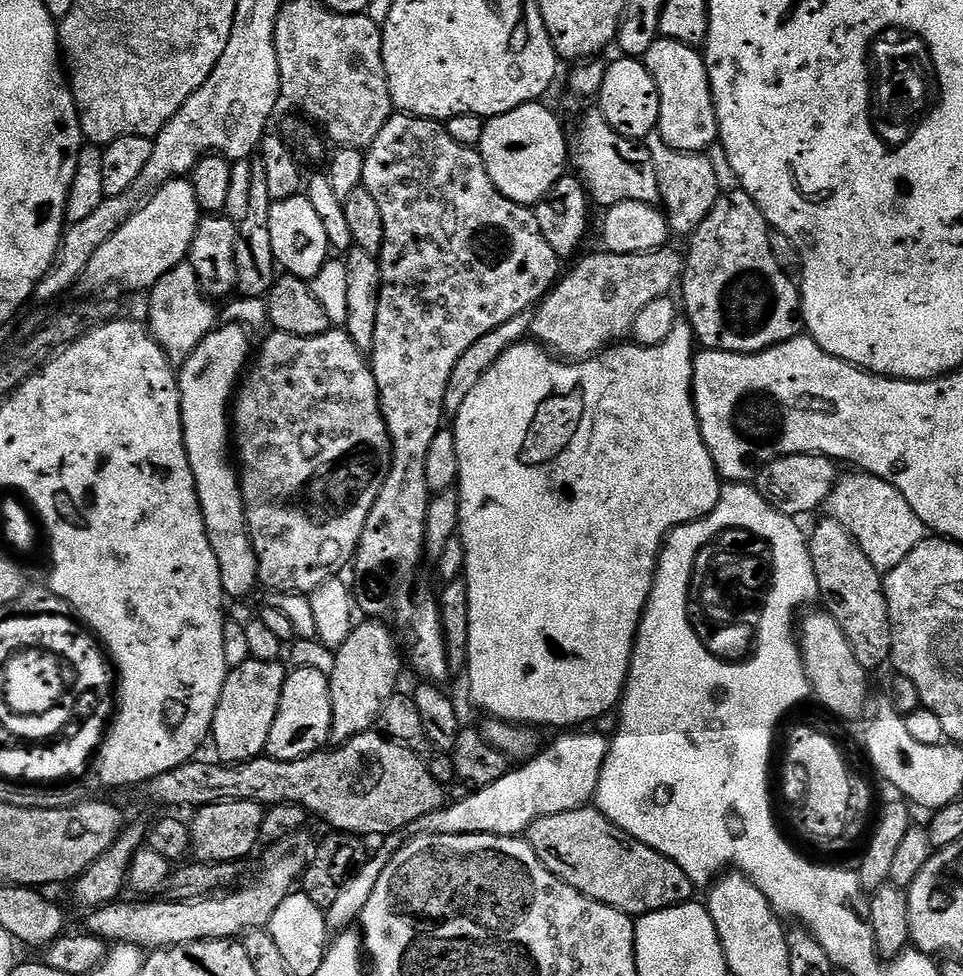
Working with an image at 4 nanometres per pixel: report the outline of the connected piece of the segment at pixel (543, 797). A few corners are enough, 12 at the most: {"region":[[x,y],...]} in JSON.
{"region":[[609,737],[556,741],[412,824],[519,837],[593,803]]}

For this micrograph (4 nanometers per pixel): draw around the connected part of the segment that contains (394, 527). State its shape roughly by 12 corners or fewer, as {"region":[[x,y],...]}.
{"region":[[439,120],[364,152],[382,210],[370,363],[392,468],[354,568],[421,681],[426,453],[454,365],[561,257]]}

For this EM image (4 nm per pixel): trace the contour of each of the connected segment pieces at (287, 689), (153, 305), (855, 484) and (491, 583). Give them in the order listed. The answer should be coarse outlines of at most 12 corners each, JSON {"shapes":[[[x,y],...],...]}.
{"shapes":[[[293,667],[265,753],[297,760],[332,734],[326,674]],[[188,263],[147,293],[146,327],[173,366],[217,327]],[[859,470],[828,493],[827,515],[876,568],[926,539],[890,482]],[[692,325],[521,342],[454,418],[466,677],[613,711],[718,506]]]}

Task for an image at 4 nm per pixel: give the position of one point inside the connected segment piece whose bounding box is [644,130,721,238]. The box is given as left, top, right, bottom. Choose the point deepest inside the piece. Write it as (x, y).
(688, 188)

